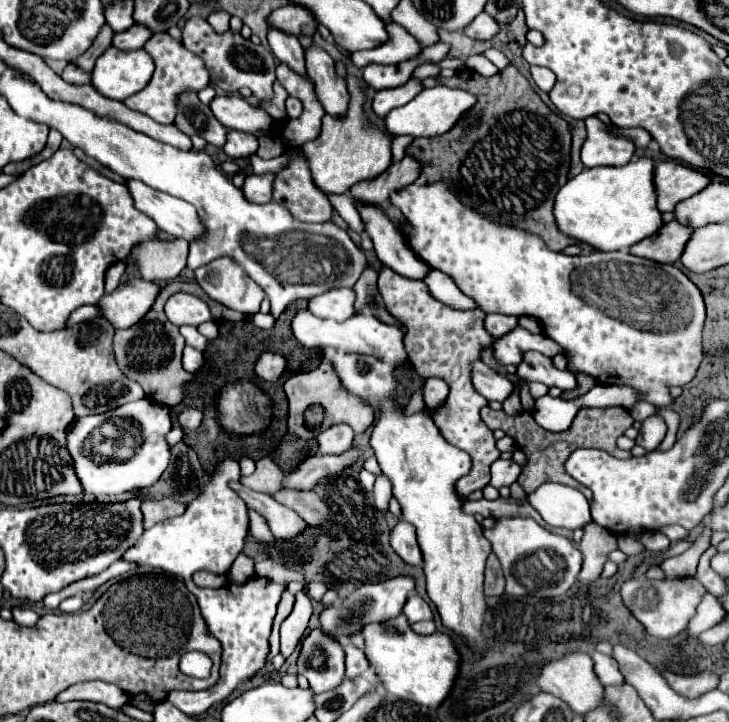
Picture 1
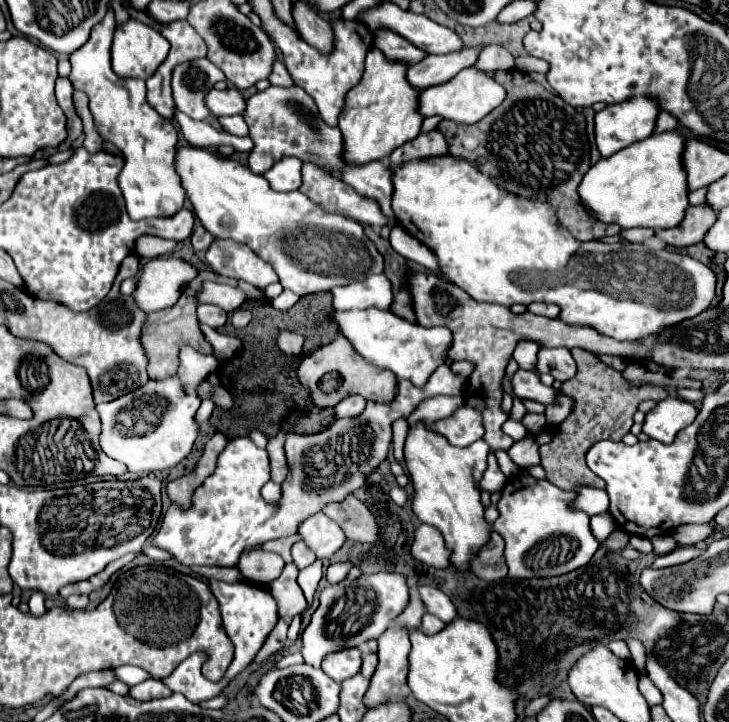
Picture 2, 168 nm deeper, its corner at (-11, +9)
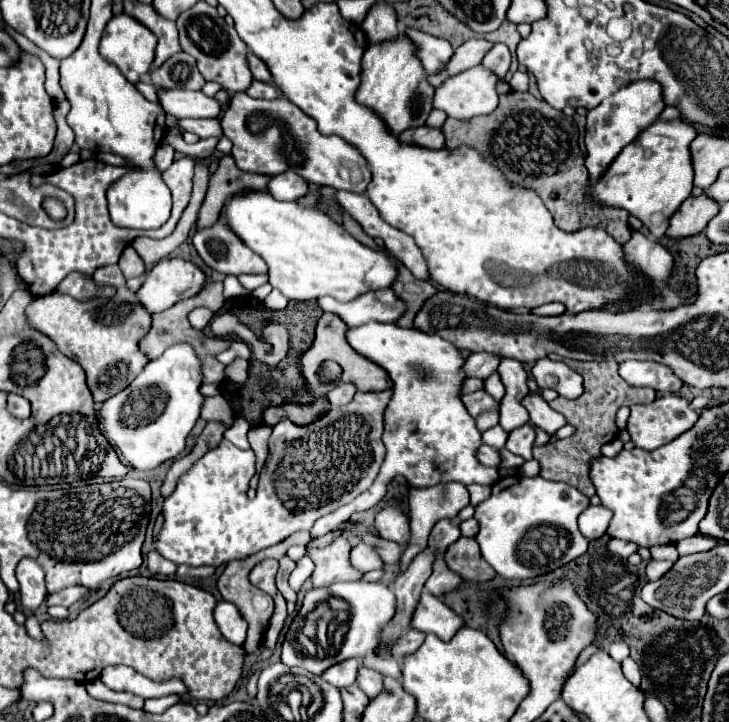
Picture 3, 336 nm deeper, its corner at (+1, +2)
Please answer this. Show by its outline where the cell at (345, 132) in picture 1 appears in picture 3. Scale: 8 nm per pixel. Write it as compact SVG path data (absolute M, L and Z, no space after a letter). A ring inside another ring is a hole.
M400 34L398 38L368 46L362 58L362 72L362 84L356 92L356 100L376 110L388 124L390 132L400 134L406 128L426 124L426 118L432 112L434 90L428 86L428 74L424 72L424 66L416 56L416 46L408 36Z

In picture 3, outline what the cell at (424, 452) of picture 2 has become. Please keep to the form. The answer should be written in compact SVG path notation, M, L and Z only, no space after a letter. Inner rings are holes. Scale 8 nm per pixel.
M482 446L480 452L478 452L478 460L484 464L484 466L498 466L500 464L500 452L492 446Z

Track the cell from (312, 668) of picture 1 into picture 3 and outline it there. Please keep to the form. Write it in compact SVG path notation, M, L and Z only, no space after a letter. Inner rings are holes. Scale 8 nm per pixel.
M356 658L344 660L344 662L328 668L328 672L324 672L322 678L326 682L330 682L332 686L336 686L336 688L346 688L346 686L352 686L356 682L358 668L360 668L360 664L358 664Z

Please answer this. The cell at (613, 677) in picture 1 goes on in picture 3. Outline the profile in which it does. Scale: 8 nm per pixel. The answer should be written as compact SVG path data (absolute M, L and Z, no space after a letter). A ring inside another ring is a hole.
M614 642L614 644L608 648L608 654L610 654L614 660L622 662L624 658L630 656L630 648L628 648L628 644L624 644L624 642Z

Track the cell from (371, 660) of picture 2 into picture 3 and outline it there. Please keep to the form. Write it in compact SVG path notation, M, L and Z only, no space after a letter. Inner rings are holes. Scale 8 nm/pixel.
M362 666L360 672L358 672L358 684L370 698L374 698L376 694L380 694L384 690L382 680L384 680L382 674L378 674L378 672L374 672L374 670L366 668L366 666Z

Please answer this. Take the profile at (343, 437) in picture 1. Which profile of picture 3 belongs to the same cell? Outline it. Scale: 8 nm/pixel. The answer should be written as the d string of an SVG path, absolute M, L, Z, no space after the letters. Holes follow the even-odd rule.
M340 384L340 386L332 388L332 392L328 392L328 400L332 406L344 406L344 404L348 404L348 400L354 398L356 390L358 388L354 384Z

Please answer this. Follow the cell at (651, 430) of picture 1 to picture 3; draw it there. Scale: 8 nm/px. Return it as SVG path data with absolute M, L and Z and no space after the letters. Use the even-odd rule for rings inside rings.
M668 394L662 398L656 398L652 404L636 404L630 408L630 418L628 418L628 426L626 430L632 436L632 442L642 448L642 450L656 450L664 444L668 444L670 440L674 440L676 436L684 434L688 428L692 428L692 424L696 424L698 420L698 412L690 408L690 402L678 394Z

